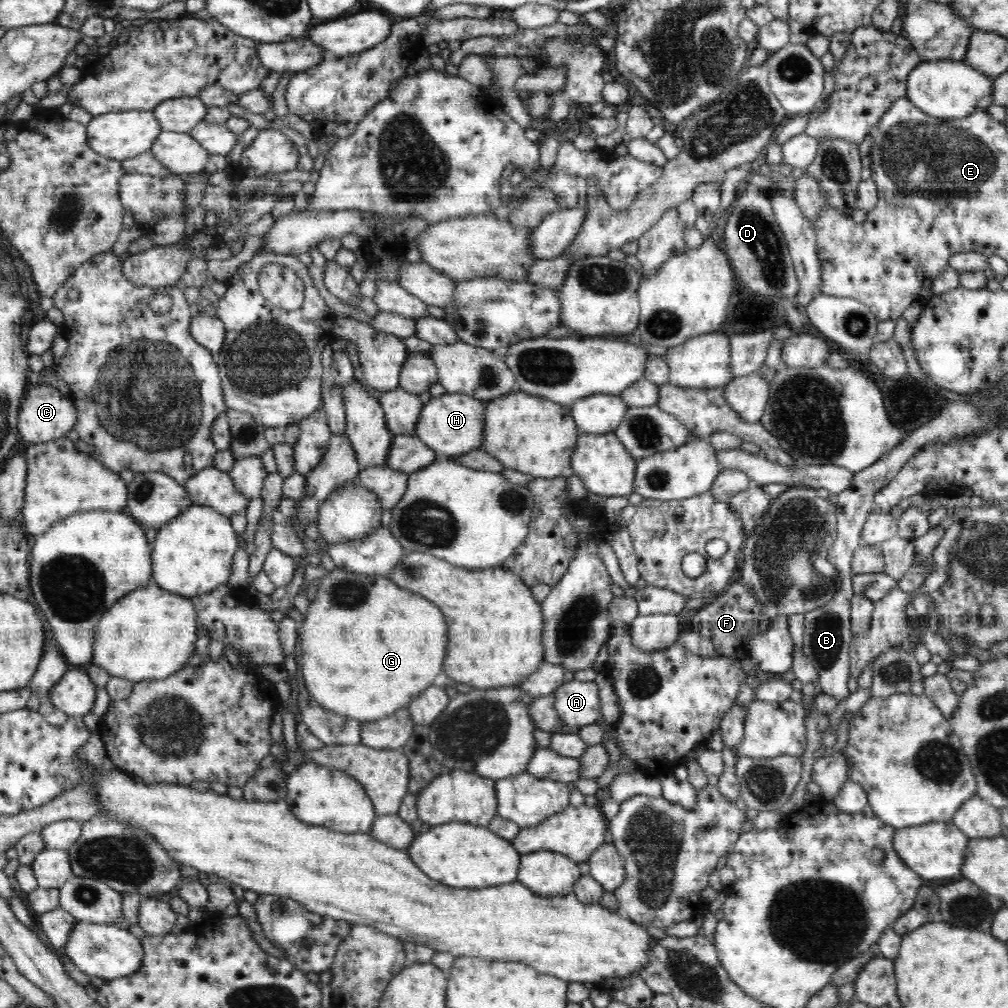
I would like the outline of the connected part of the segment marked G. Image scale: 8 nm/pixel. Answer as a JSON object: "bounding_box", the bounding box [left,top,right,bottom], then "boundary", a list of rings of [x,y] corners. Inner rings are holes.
{"bounding_box":[296,568,449,722],"boundary":[[[336,568],[332,572],[329,572],[323,577],[318,578],[318,590],[316,592],[316,596],[314,596],[314,600],[310,601],[308,611],[297,627],[297,642],[299,642],[299,646],[296,647],[296,656],[298,660],[299,671],[302,671],[303,683],[307,688],[308,694],[310,694],[311,697],[318,704],[320,704],[320,706],[323,706],[328,710],[332,710],[332,712],[338,712],[338,714],[348,714],[350,718],[355,718],[356,720],[361,720],[363,722],[378,720],[385,717],[386,715],[391,715],[393,712],[398,711],[399,708],[406,707],[407,704],[412,702],[412,700],[414,700],[423,690],[426,690],[426,688],[432,685],[433,680],[443,672],[446,643],[448,642],[449,638],[447,637],[447,624],[446,619],[444,618],[444,613],[439,608],[436,608],[436,606],[438,605],[434,604],[432,600],[425,598],[424,596],[420,596],[419,594],[414,594],[405,588],[400,588],[397,584],[394,584],[389,579],[389,577],[382,575],[365,575]]]}

